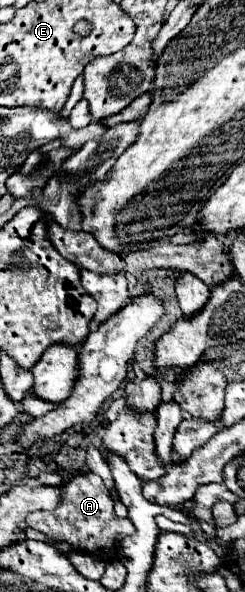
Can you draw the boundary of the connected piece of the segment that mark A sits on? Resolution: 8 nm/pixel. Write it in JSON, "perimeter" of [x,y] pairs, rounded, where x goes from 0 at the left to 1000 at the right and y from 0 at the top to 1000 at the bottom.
{"perimeter":[[[355,796],[314,806],[298,806],[257,826],[249,826],[249,850],[216,863],[151,863],[135,870],[110,870],[110,887],[127,894],[151,894],[184,900],[200,910],[257,910],[290,917],[306,931],[371,934],[420,948],[445,944],[445,938],[469,934],[486,910],[502,904],[535,904],[551,897],[535,877],[494,877],[461,863],[461,843],[445,829],[429,826],[404,802]]]}

